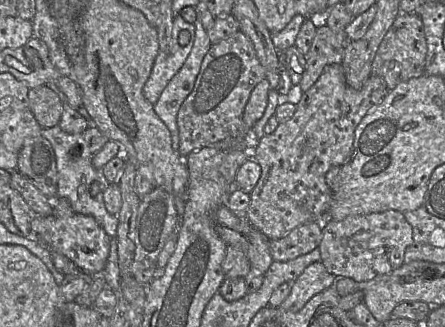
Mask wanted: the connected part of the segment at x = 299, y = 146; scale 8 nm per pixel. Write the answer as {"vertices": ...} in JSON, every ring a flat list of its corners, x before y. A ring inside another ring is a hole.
{"vertices":[[341,63,328,65,315,84,303,93,294,115,279,123,270,135,264,135,254,150,254,160,261,167,260,178,250,193,247,220,270,240,286,236,294,228,310,223,323,223,332,200,332,191,325,176,333,166,342,166,349,158,355,129,367,112,377,106,389,93,385,81,371,75,359,90,348,86]]}

